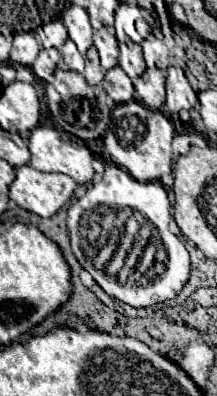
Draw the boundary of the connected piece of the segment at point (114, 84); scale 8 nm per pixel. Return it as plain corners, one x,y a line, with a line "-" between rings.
114,67
106,73
102,87
116,103
126,103
134,97
134,85
132,85
130,77
120,67

